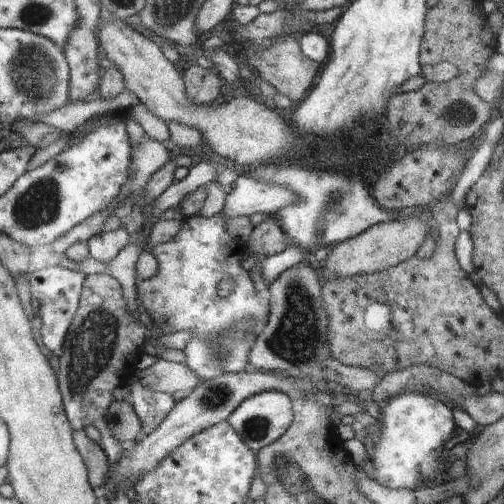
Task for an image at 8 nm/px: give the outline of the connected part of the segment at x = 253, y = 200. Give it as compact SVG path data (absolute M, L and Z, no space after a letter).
M239 176L227 191L225 205L219 216L272 215L294 201L295 195L287 188Z

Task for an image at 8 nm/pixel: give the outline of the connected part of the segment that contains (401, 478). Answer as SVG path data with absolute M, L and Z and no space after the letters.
M404 393L400 396L394 396L390 398L390 402L388 402L387 406L384 408L384 413L380 414L380 422L382 425L382 434L381 439L378 442L377 446L374 448L374 452L372 452L372 458L376 461L374 464L376 477L378 483L382 483L390 488L398 489L416 489L416 486L422 484L422 481L426 480L428 476L432 476L436 474L436 472L445 471L447 469L447 465L445 464L445 458L447 457L447 452L444 453L444 457L440 458L439 454L442 450L442 446L450 436L452 436L452 430L454 430L454 419L452 416L453 408L450 408L446 402L442 402L442 400L434 395L429 395L428 393Z

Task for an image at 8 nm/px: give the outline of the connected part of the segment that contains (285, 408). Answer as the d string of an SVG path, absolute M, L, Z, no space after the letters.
M278 391L263 392L241 402L227 421L230 426L234 427L234 430L240 435L246 446L252 452L257 453L261 448L278 440L292 424L292 403L284 393Z

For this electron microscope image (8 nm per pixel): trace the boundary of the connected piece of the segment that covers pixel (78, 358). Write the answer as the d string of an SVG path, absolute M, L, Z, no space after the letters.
M105 274L85 276L81 304L65 336L65 352L59 358L58 384L61 385L72 429L84 430L90 424L101 433L101 445L110 471L117 470L118 462L129 445L112 437L106 425L106 410L113 401L112 390L134 380L140 370L138 366L146 327L129 313L116 278Z

